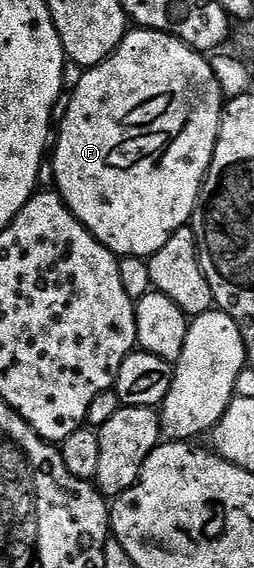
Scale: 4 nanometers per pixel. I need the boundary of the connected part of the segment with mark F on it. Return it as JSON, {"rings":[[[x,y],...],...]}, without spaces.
{"rings":[[[133,29],[126,33],[119,46],[99,66],[86,70],[83,81],[79,81],[79,85],[68,96],[68,99],[64,104],[65,116],[62,119],[60,116],[59,126],[55,131],[55,146],[51,151],[53,179],[57,182],[55,184],[57,194],[71,209],[71,213],[75,213],[77,220],[114,255],[118,257],[154,255],[156,251],[163,249],[163,245],[167,245],[167,241],[171,241],[171,237],[180,227],[186,226],[192,220],[193,210],[201,192],[201,182],[205,179],[205,174],[209,171],[213,160],[221,128],[223,96],[219,89],[219,81],[215,81],[212,62],[202,52],[193,50],[186,43],[179,41],[174,35],[168,35],[165,31]]]}

